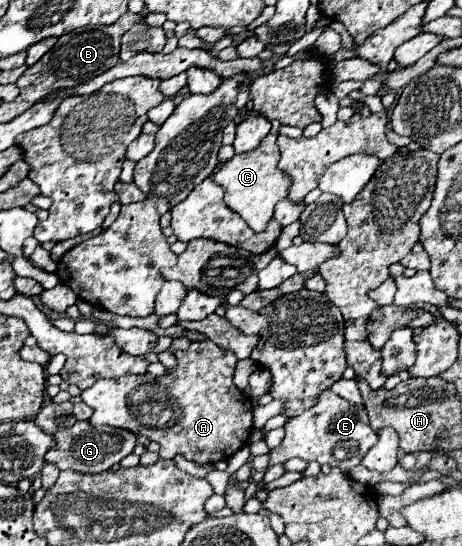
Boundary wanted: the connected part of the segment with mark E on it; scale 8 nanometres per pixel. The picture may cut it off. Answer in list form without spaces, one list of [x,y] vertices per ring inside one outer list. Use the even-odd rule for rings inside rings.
[[[325,389],[319,397],[319,403],[311,409],[305,409],[301,415],[291,417],[285,423],[285,439],[279,447],[271,449],[269,453],[269,467],[283,463],[291,457],[301,457],[305,461],[317,461],[327,463],[331,467],[339,467],[341,471],[349,471],[353,465],[359,465],[363,455],[377,443],[377,431],[371,429],[369,417],[365,413],[365,407],[357,407],[343,397],[337,397],[331,389]],[[335,447],[343,449],[343,459],[335,457]]]

